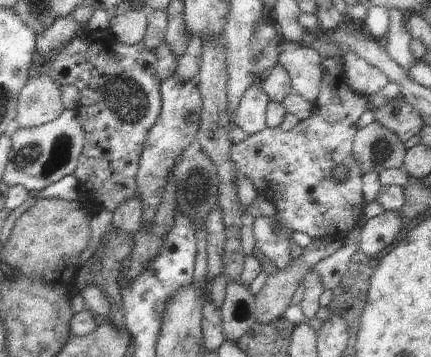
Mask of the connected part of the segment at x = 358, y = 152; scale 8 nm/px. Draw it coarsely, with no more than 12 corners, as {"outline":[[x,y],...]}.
{"outline":[[377,121],[359,128],[352,155],[363,175],[403,169],[398,134]]}

